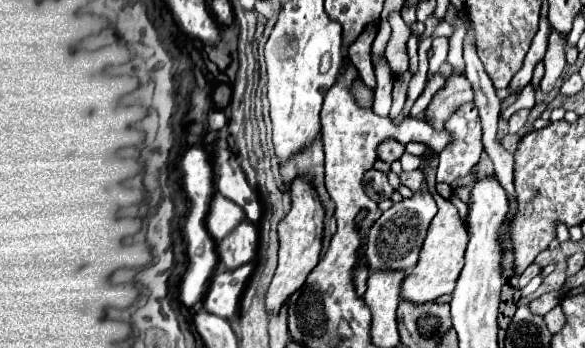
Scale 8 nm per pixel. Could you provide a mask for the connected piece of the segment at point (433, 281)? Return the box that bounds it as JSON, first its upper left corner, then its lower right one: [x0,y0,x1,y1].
[401,155,469,302]

